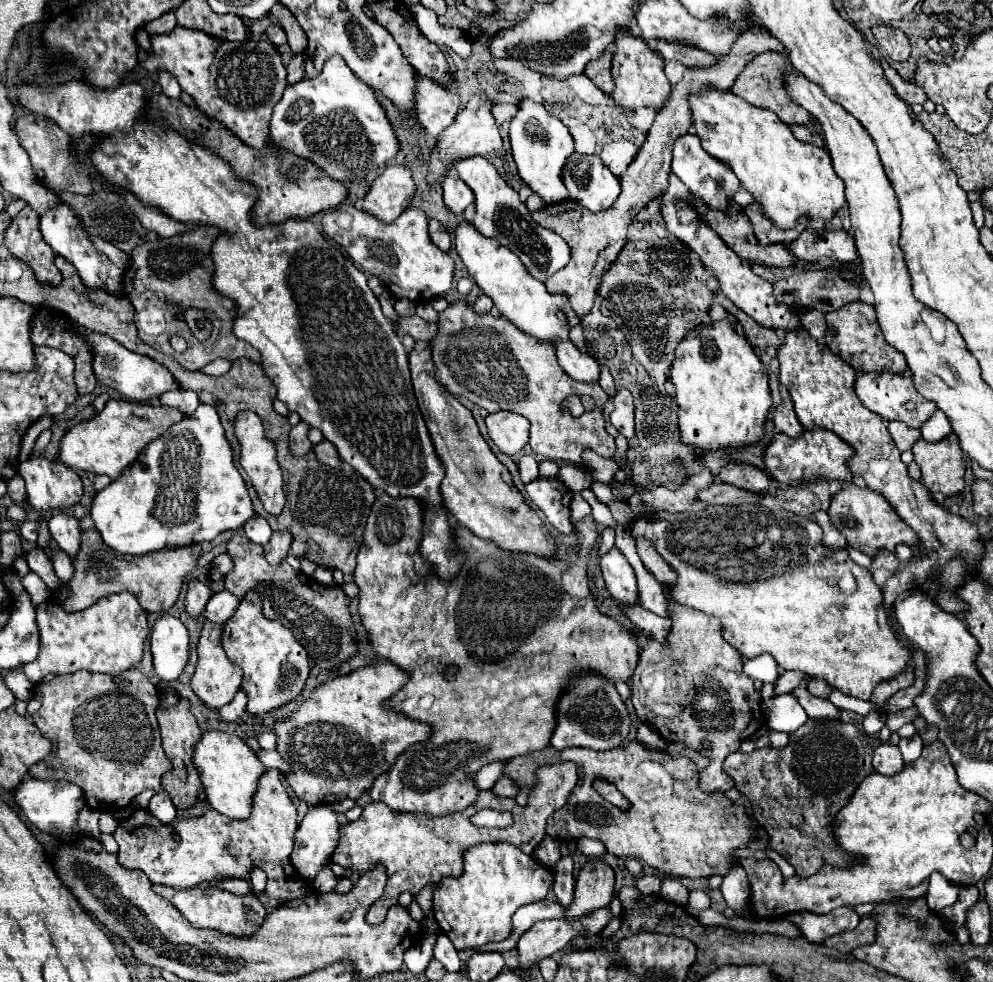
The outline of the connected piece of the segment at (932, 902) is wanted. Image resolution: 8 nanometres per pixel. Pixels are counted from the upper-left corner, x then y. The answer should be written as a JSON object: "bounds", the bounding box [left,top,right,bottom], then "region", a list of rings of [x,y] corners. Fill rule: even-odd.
{"bounds":[926,874,958,912],"region":[[[932,874],[926,900],[928,900],[930,910],[940,912],[942,908],[952,906],[958,900],[958,886],[948,882],[942,874]]]}

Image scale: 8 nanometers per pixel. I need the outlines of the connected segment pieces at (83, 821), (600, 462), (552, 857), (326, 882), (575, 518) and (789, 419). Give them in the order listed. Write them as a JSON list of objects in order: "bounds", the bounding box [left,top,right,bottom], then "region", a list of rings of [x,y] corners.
[{"bounds":[80,808,100,840],"region":[[[84,808],[80,812],[80,830],[88,836],[92,836],[94,840],[100,840],[100,828],[98,828],[98,818],[100,818],[100,812],[92,810],[92,808]]]},{"bounds":[582,448,618,482],"region":[[[584,448],[584,452],[582,452],[582,464],[584,464],[584,468],[590,470],[590,474],[598,482],[612,482],[614,480],[614,472],[618,470],[618,466],[616,466],[614,460],[602,458],[594,450],[590,450],[590,448]]]},{"bounds":[532,836,560,864],"region":[[[544,836],[544,840],[540,842],[540,846],[532,852],[532,856],[538,860],[538,862],[544,862],[544,864],[556,864],[560,860],[560,842],[556,838],[550,838],[550,836]]]},{"bounds":[314,864,338,894],"region":[[[326,864],[314,878],[314,888],[320,892],[320,894],[326,894],[326,892],[332,892],[332,886],[336,886],[338,878],[334,876],[334,872],[330,870],[330,864]]]},{"bounds":[570,494,592,522],"region":[[[574,494],[570,510],[572,510],[572,522],[580,522],[582,518],[586,518],[586,516],[592,512],[590,504],[588,504],[580,494]]]},{"bounds":[774,400,804,438],"region":[[[790,400],[782,402],[776,412],[774,412],[774,424],[776,424],[776,430],[790,436],[790,438],[798,438],[800,432],[804,432],[804,428],[800,430],[800,422],[796,418],[796,412],[794,412],[794,404]]]}]

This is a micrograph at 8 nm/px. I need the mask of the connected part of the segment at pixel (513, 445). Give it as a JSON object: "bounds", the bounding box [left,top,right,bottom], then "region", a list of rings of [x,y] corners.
{"bounds":[486,412,528,456],"region":[[[494,412],[486,416],[488,434],[494,444],[508,456],[518,454],[528,444],[528,420],[512,412]]]}

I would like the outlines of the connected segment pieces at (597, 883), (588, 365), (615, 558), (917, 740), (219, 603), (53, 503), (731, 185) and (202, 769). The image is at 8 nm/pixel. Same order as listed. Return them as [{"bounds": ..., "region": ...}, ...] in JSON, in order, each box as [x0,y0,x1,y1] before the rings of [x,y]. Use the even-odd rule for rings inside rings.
[{"bounds":[566,860,614,920],"region":[[[590,860],[582,866],[576,888],[574,900],[566,910],[568,920],[586,916],[610,904],[614,896],[614,870],[604,860]]]},{"bounds":[552,340,600,382],"region":[[[552,340],[558,356],[558,364],[568,372],[570,378],[582,380],[582,382],[594,382],[600,376],[600,366],[594,358],[590,358],[586,352],[580,352],[570,340]]]},{"bounds":[600,548,638,606],"region":[[[612,548],[600,558],[600,568],[606,580],[606,586],[616,600],[618,606],[622,604],[636,604],[638,602],[638,588],[636,588],[636,574],[628,564],[626,556]]]},{"bounds":[898,734,924,764],"region":[[[914,734],[912,738],[902,738],[900,744],[898,744],[898,748],[900,748],[902,756],[904,756],[904,762],[910,764],[910,762],[914,762],[914,760],[920,758],[924,742],[922,742],[922,738],[918,734]]]},{"bounds":[204,590,240,624],"region":[[[228,590],[216,592],[216,594],[212,594],[212,598],[206,604],[204,618],[208,618],[214,624],[224,624],[236,612],[238,602],[240,600],[236,600],[232,594],[228,594]]]},{"bounds":[18,456,82,512],"region":[[[32,456],[18,472],[26,482],[26,502],[38,512],[64,510],[82,498],[80,476],[60,462]]]},{"bounds":[672,134,740,212],"region":[[[684,134],[674,144],[674,160],[672,160],[672,172],[686,184],[692,196],[700,198],[708,208],[728,212],[730,202],[734,200],[734,194],[740,190],[740,182],[736,174],[720,160],[712,158],[700,144],[700,138],[694,134]]]},{"bounds":[194,732,266,820],"region":[[[204,732],[202,742],[198,742],[194,750],[194,766],[200,772],[206,798],[216,812],[234,820],[246,820],[250,816],[252,798],[266,768],[242,738],[228,732]]]}]

